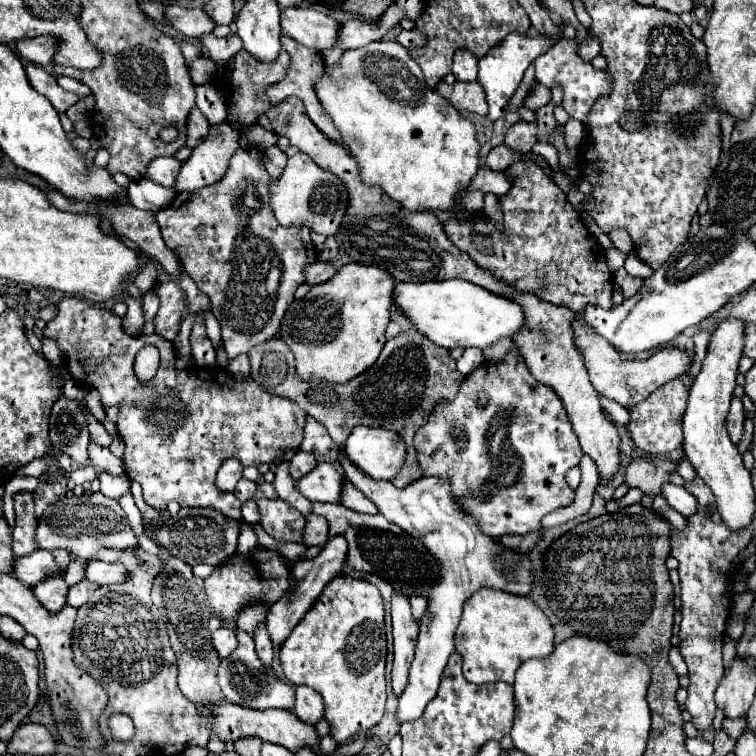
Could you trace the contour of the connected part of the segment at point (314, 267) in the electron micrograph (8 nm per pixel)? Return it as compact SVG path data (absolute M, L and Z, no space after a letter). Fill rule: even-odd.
M314 262L314 264L306 264L304 266L304 284L308 286L316 286L326 282L330 276L336 274L336 268L328 262Z

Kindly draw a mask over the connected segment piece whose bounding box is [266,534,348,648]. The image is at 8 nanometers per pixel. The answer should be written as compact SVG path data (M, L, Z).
M332 536L326 546L322 548L322 552L316 558L310 560L300 560L294 564L294 594L282 598L282 602L276 602L274 606L270 606L268 616L266 616L266 630L270 634L270 640L276 648L280 648L284 644L284 640L290 636L292 628L296 626L298 620L304 618L304 614L312 608L312 604L318 600L318 596L322 594L322 590L326 588L326 584L336 578L338 574L342 574L342 566L346 560L346 552L348 552L348 542L344 536Z

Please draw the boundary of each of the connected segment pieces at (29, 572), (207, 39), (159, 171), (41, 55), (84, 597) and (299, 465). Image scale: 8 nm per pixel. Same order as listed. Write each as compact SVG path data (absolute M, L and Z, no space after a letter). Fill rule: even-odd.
M34 550L28 556L18 556L14 558L12 574L26 586L34 586L42 578L48 578L50 574L60 572L52 554L46 550Z
M202 34L200 36L202 46L208 48L210 58L216 62L228 62L236 52L242 50L242 42L238 42L236 34L228 34L226 38L216 38L214 34Z
M154 158L154 162L148 164L146 168L146 178L170 188L174 184L174 178L178 176L182 162L178 162L176 158Z
M50 36L22 38L16 42L16 50L24 60L40 64L40 66L48 66L56 50L56 38L50 38Z
M84 578L82 582L70 586L70 592L68 592L68 604L74 606L74 608L80 608L82 604L88 602L88 596L90 596L96 588L98 588L98 584L94 584L94 582L90 582L90 580Z
M298 450L298 452L292 456L292 460L290 460L290 476L292 476L294 480L298 480L302 474L310 472L314 466L316 466L314 454L308 454L308 452Z

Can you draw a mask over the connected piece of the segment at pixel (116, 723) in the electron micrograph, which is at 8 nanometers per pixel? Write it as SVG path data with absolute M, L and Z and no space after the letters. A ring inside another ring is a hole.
M112 714L110 720L108 720L108 728L110 728L110 734L118 742L128 742L128 740L134 738L134 724L126 714Z

